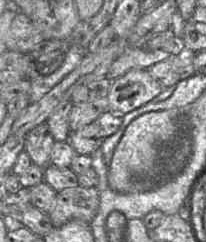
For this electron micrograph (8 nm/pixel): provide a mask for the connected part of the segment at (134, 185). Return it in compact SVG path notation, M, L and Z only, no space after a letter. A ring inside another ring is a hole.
M169 109L164 111L151 111L136 117L124 131L117 147L115 148L110 165L108 166L108 184L110 188L119 193L145 192L162 185L152 185L149 178L152 176L152 167L156 154L165 146L173 134L180 128L182 109Z

